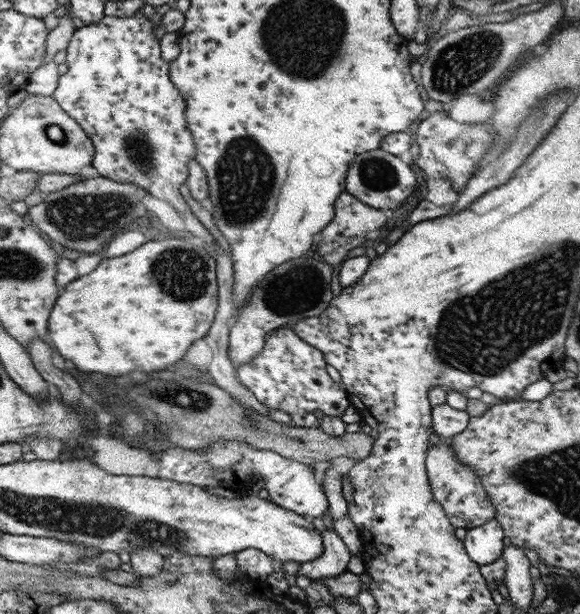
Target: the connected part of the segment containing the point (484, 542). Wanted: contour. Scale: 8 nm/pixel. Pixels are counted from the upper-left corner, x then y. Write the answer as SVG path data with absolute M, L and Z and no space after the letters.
M494 517L481 526L470 528L462 542L471 560L481 566L491 564L502 556L505 536L501 524Z

